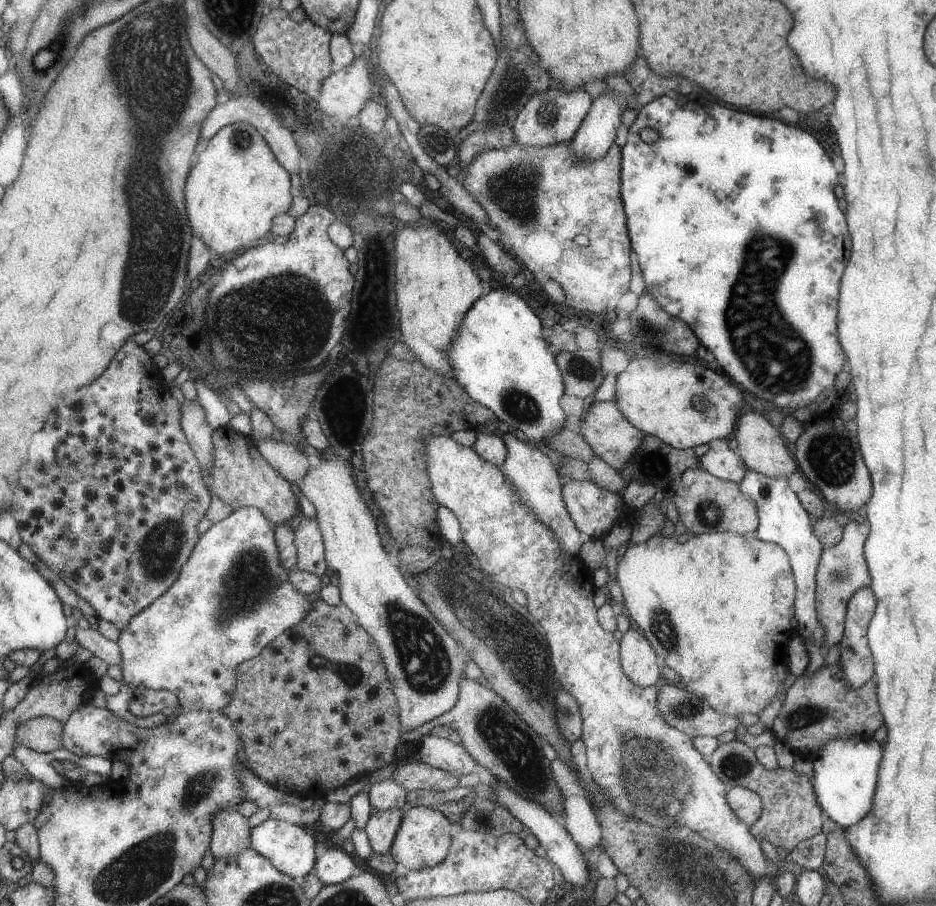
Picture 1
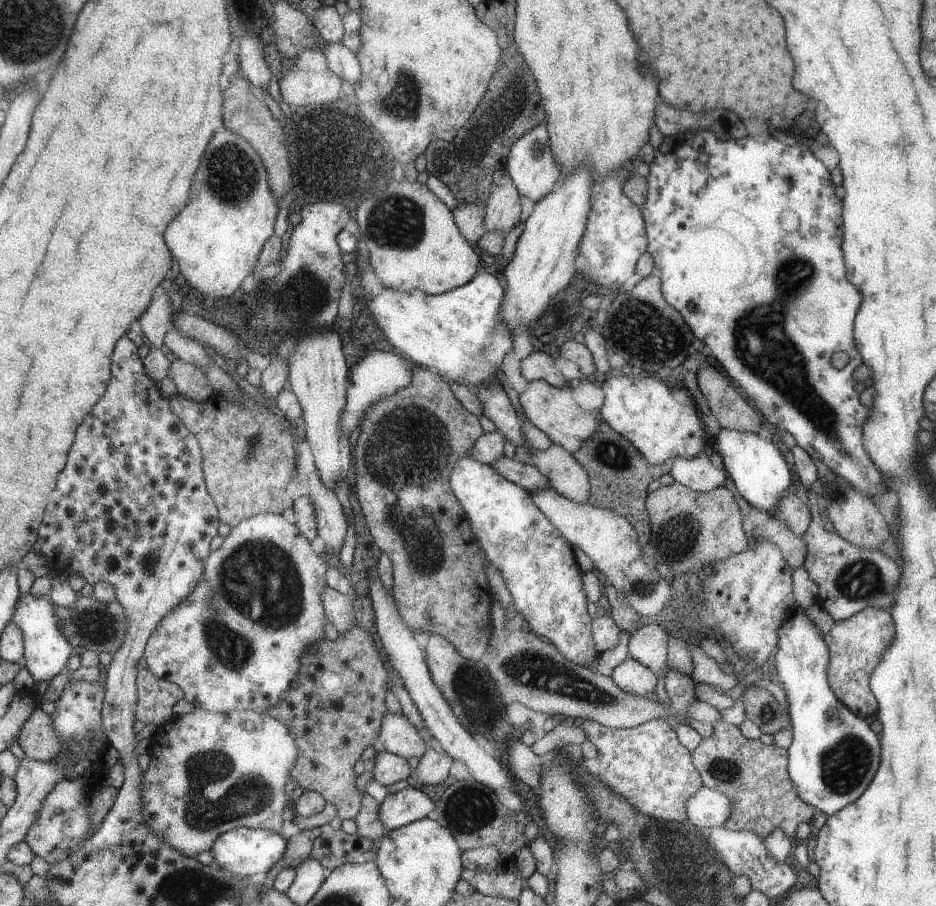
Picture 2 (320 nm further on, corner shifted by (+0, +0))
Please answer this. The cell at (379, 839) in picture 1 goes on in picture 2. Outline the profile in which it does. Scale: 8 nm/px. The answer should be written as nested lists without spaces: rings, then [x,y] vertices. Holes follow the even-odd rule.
[[[405,787],[386,794],[378,804],[378,817],[387,831],[427,817],[435,803],[419,789]]]

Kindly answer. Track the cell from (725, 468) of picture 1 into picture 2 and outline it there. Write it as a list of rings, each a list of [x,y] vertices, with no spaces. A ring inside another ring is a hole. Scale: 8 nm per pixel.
[[[695,455],[684,459],[673,457],[669,474],[674,482],[682,483],[690,491],[708,491],[719,487],[725,480],[725,470],[713,467],[706,455]]]

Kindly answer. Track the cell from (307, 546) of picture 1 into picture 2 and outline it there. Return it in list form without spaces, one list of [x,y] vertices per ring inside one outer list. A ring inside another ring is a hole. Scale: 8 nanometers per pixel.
[[[329,587],[322,594],[326,619],[335,627],[339,635],[346,633],[354,625],[351,598],[351,594],[339,594]]]

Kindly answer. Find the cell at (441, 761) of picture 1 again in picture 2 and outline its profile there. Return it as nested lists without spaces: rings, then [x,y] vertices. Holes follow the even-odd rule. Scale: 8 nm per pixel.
[[[388,711],[383,713],[376,740],[383,750],[404,759],[419,758],[428,746],[405,715]]]

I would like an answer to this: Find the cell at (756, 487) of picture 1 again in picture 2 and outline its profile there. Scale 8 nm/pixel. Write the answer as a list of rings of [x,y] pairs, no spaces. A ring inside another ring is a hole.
[[[720,427],[712,442],[708,442],[708,451],[714,451],[720,455],[725,474],[729,474],[737,492],[751,508],[774,516],[774,510],[778,507],[777,496],[781,498],[782,495],[779,492],[781,490],[785,492],[785,488],[789,488],[792,472],[789,472],[783,456],[769,440],[763,440],[751,431]]]

